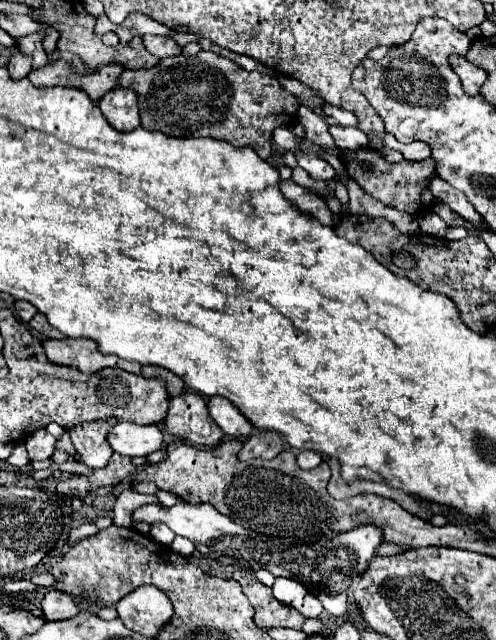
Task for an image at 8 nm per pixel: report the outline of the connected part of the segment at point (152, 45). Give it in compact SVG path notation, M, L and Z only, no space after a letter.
M142 36L142 42L146 50L158 58L176 56L182 52L182 48L170 36Z

